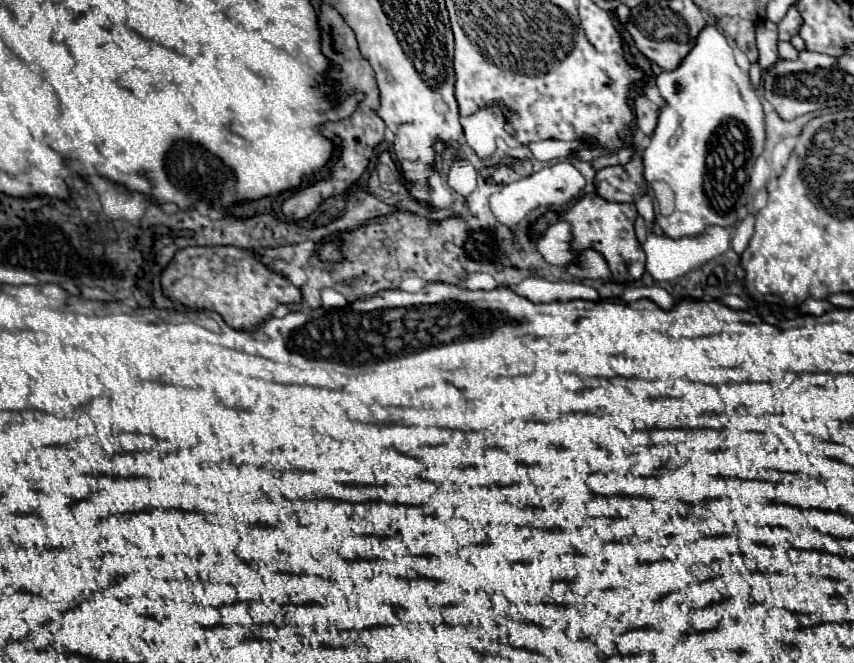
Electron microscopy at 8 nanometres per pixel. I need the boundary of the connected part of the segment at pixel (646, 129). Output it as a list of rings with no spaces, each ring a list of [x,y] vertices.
[[[638,95],[634,101],[634,111],[636,111],[636,125],[646,137],[650,137],[656,129],[660,107],[656,107],[650,99],[646,99],[646,95]]]

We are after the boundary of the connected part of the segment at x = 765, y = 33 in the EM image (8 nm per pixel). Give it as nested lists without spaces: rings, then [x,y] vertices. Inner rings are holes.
[[[762,21],[756,31],[756,45],[760,51],[758,65],[762,71],[770,69],[778,61],[778,27],[772,21]]]

